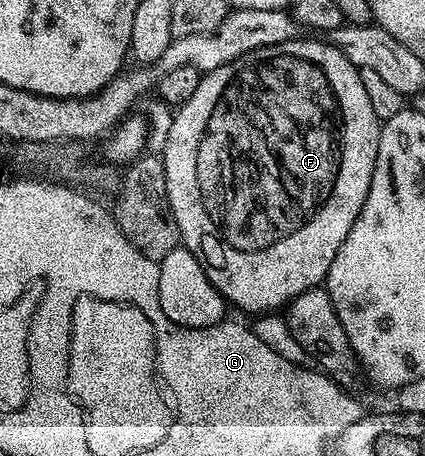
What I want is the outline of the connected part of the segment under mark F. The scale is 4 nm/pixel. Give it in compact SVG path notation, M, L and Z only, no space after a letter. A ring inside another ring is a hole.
M295 38L276 46L252 50L205 73L200 86L196 86L196 94L192 94L188 102L177 105L175 112L178 113L175 114L174 121L166 132L166 141L160 149L166 179L166 197L178 227L181 247L189 250L198 259L200 266L204 266L208 282L216 286L227 305L234 307L235 304L242 312L274 314L289 306L297 296L304 294L304 290L319 287L332 266L332 258L336 258L336 250L340 250L344 238L348 238L348 230L352 230L372 186L382 130L376 114L372 114L368 94L364 91L364 82L360 82L358 67L348 62L346 55L325 39L302 39Z

